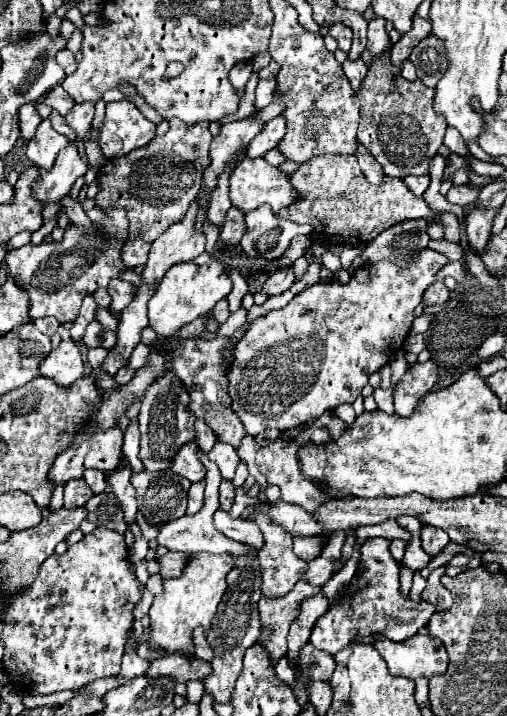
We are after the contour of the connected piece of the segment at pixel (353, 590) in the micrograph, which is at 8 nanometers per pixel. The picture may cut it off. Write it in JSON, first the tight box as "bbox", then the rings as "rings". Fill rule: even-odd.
{"bbox":[310,537,434,655],"rings":[[[374,537],[362,545],[362,557],[358,561],[356,577],[350,581],[348,589],[340,597],[338,605],[330,607],[326,615],[318,619],[314,631],[310,635],[310,643],[330,655],[342,651],[354,637],[370,637],[370,635],[384,635],[390,641],[404,641],[416,635],[418,629],[426,627],[428,619],[434,613],[434,607],[424,599],[414,603],[400,595],[400,581],[398,581],[398,561],[390,555],[390,539]]]}

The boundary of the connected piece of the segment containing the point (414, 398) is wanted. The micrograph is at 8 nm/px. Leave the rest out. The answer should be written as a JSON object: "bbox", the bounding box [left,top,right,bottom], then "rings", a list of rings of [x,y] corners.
{"bbox":[394,359,438,417],"rings":[[[428,359],[426,363],[416,363],[416,367],[408,369],[402,379],[398,381],[394,389],[394,409],[398,415],[406,417],[410,415],[420,399],[430,393],[430,389],[438,381],[438,367],[434,359]]]}

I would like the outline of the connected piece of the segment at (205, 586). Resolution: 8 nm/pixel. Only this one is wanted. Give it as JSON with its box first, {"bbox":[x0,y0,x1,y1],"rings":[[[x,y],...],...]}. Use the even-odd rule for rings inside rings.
{"bbox":[150,553,234,655],"rings":[[[196,553],[190,555],[186,567],[180,577],[164,581],[164,593],[154,597],[150,615],[150,647],[152,649],[166,649],[166,653],[186,653],[194,655],[192,645],[192,629],[202,625],[204,629],[210,627],[212,617],[216,615],[216,607],[226,593],[226,575],[234,567],[234,555],[230,553]]]}

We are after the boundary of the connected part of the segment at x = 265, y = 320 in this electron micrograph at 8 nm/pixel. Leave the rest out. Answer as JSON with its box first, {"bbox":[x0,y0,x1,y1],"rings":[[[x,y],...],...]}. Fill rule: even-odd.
{"bbox":[228,249,446,435],"rings":[[[422,249],[418,259],[406,267],[392,265],[387,260],[362,265],[350,277],[348,285],[342,285],[336,279],[328,283],[316,283],[298,293],[282,309],[254,319],[252,327],[234,349],[234,361],[228,375],[228,395],[232,397],[232,409],[242,421],[246,433],[258,435],[266,429],[286,431],[300,423],[308,423],[342,403],[354,403],[362,387],[368,383],[368,377],[380,371],[404,345],[404,339],[414,321],[412,313],[418,307],[422,293],[436,281],[436,273],[446,263],[446,255]]]}

